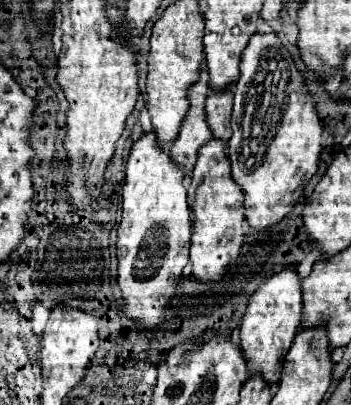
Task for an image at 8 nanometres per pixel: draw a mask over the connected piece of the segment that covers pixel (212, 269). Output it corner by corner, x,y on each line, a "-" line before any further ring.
211,139
197,155
197,165
191,175
187,203
191,209
191,267
197,281
219,281
229,265
239,257
245,243
243,195
231,179
231,165
223,143

